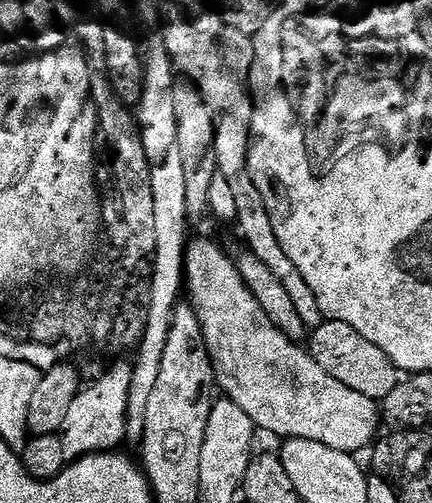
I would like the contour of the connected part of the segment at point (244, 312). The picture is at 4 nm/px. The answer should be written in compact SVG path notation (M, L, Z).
M193 239L188 244L184 254L184 274L184 288L187 297L188 294L190 296L188 302L198 314L200 325L203 328L203 338L212 359L212 373L216 375L219 391L224 391L221 393L227 399L232 400L238 406L242 406L242 410L246 410L246 414L250 414L252 423L256 425L261 433L273 432L274 435L280 436L279 438L290 440L306 438L310 442L322 442L322 446L330 446L330 450L353 454L360 454L364 447L367 449L377 439L378 433L376 431L382 428L381 405L375 400L366 398L366 394L358 394L358 390L350 390L350 386L342 386L342 382L338 382L338 378L330 378L330 374L326 374L326 370L322 370L322 366L318 366L318 362L312 357L312 353L307 347L299 348L301 345L297 341L291 340L286 334L282 334L282 330L278 330L278 326L274 326L274 322L270 322L270 318L266 318L266 310L262 310L262 306L258 306L258 298L254 298L254 294L246 286L246 282L241 278L240 272L237 271L236 263L231 255L228 257L212 240Z

